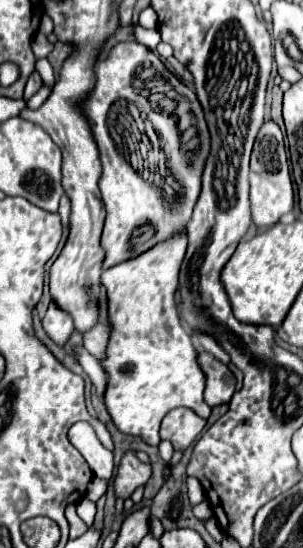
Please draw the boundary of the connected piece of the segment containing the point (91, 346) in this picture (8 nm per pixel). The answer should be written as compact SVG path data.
M98 324L96 328L92 328L92 332L84 334L84 346L86 346L86 350L92 356L96 356L98 360L104 358L106 342L108 342L108 326L106 324Z

